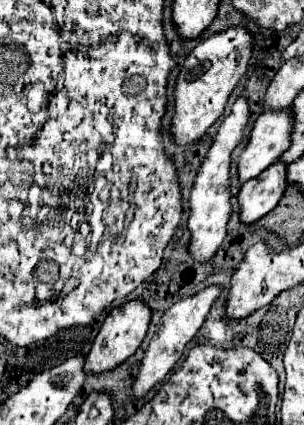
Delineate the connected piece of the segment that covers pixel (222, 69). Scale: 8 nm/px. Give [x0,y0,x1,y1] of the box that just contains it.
[170,28,252,146]

